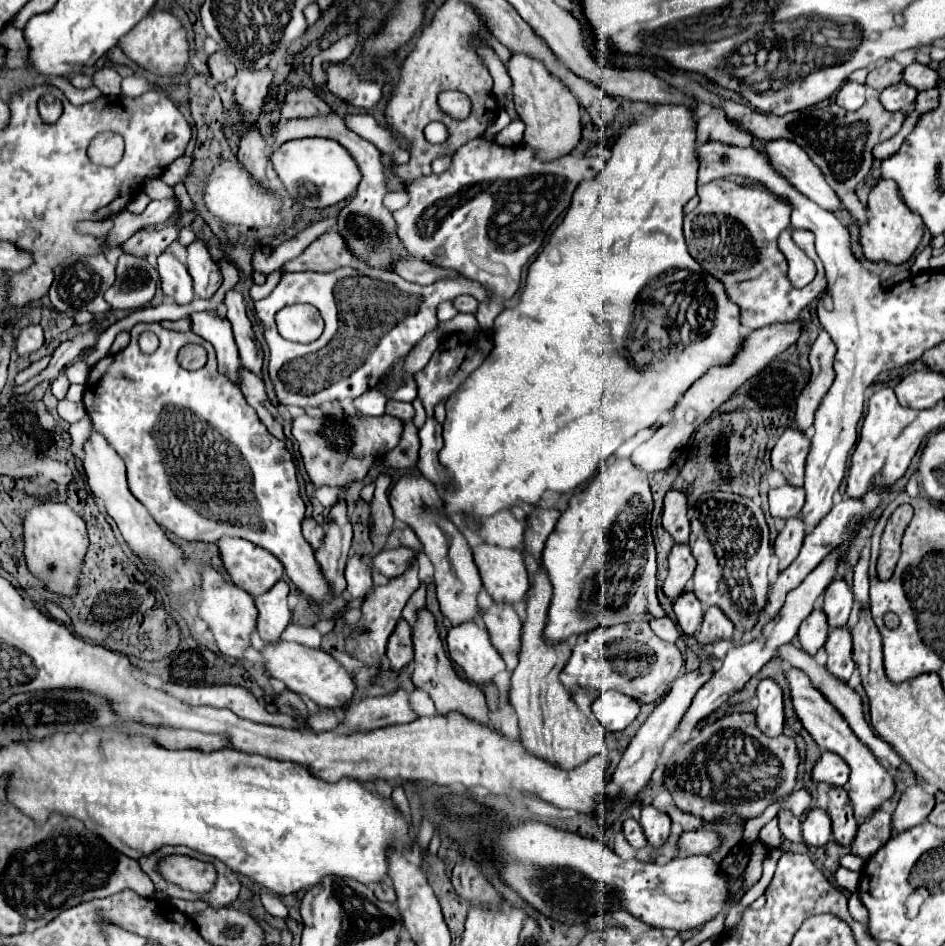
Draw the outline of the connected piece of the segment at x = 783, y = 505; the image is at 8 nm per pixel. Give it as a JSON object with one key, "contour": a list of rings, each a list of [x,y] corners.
{"contour":[[[784,484],[780,488],[772,488],[768,492],[770,502],[770,514],[776,518],[792,518],[796,516],[804,506],[804,488],[796,488],[790,484]]]}

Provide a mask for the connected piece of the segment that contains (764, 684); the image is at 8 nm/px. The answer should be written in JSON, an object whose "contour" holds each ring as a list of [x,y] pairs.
{"contour":[[[764,678],[758,684],[756,724],[766,736],[778,736],[784,728],[784,694],[774,678]]]}

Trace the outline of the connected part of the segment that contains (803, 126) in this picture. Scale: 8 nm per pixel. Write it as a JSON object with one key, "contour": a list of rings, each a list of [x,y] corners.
{"contour":[[[698,92],[698,102],[706,102],[710,106],[724,106],[728,118],[736,120],[740,124],[740,128],[750,130],[754,136],[762,138],[762,140],[792,140],[798,146],[804,148],[804,152],[810,156],[810,160],[824,172],[828,184],[836,190],[836,194],[840,196],[844,208],[860,222],[866,222],[866,208],[864,204],[858,200],[856,196],[856,186],[868,176],[868,170],[872,168],[872,148],[882,142],[892,138],[906,114],[904,112],[888,112],[882,104],[878,96],[872,96],[866,100],[866,104],[860,110],[848,112],[844,108],[840,108],[838,104],[830,104],[826,110],[802,110],[802,112],[792,112],[788,116],[774,116],[774,114],[764,114],[758,112],[754,108],[750,108],[748,104],[742,102],[734,102],[734,100],[718,100],[714,94],[710,92]]]}

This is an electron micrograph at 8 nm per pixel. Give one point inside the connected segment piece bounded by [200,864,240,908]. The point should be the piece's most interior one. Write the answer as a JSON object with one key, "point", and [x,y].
{"point":[227,888]}

